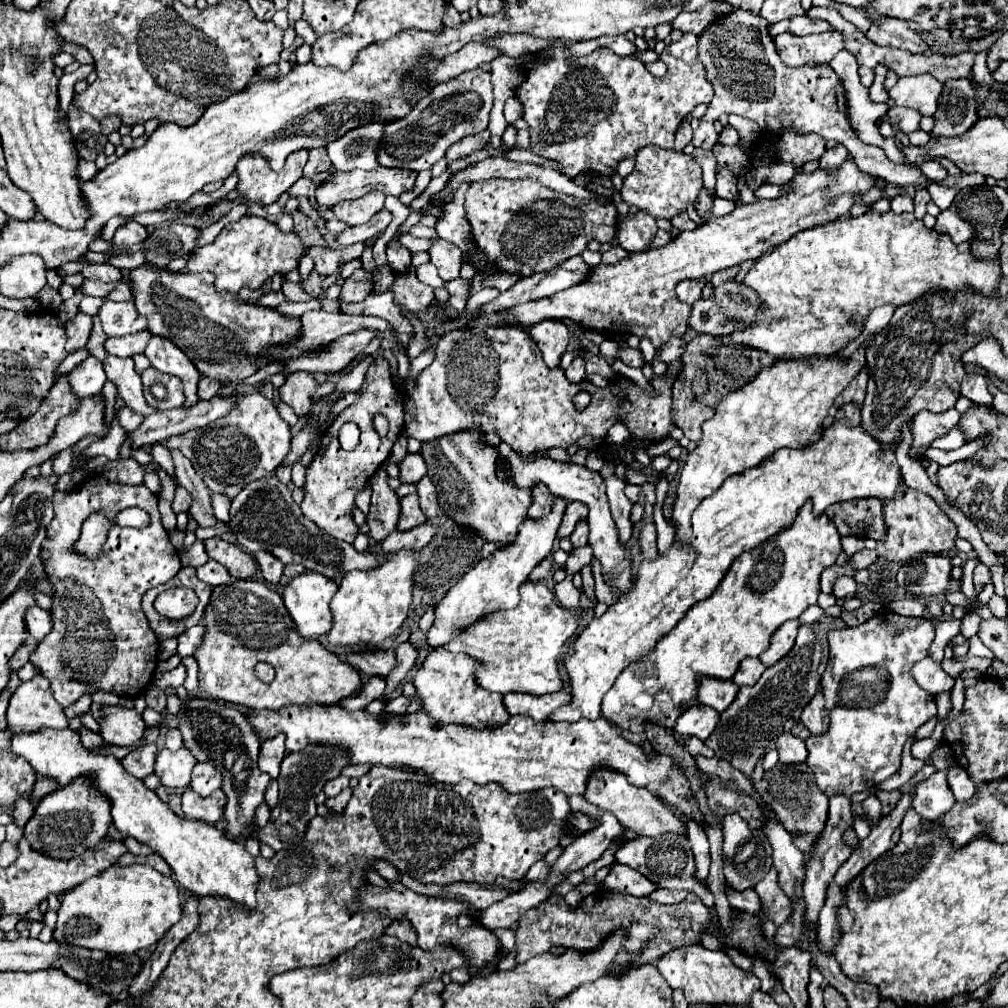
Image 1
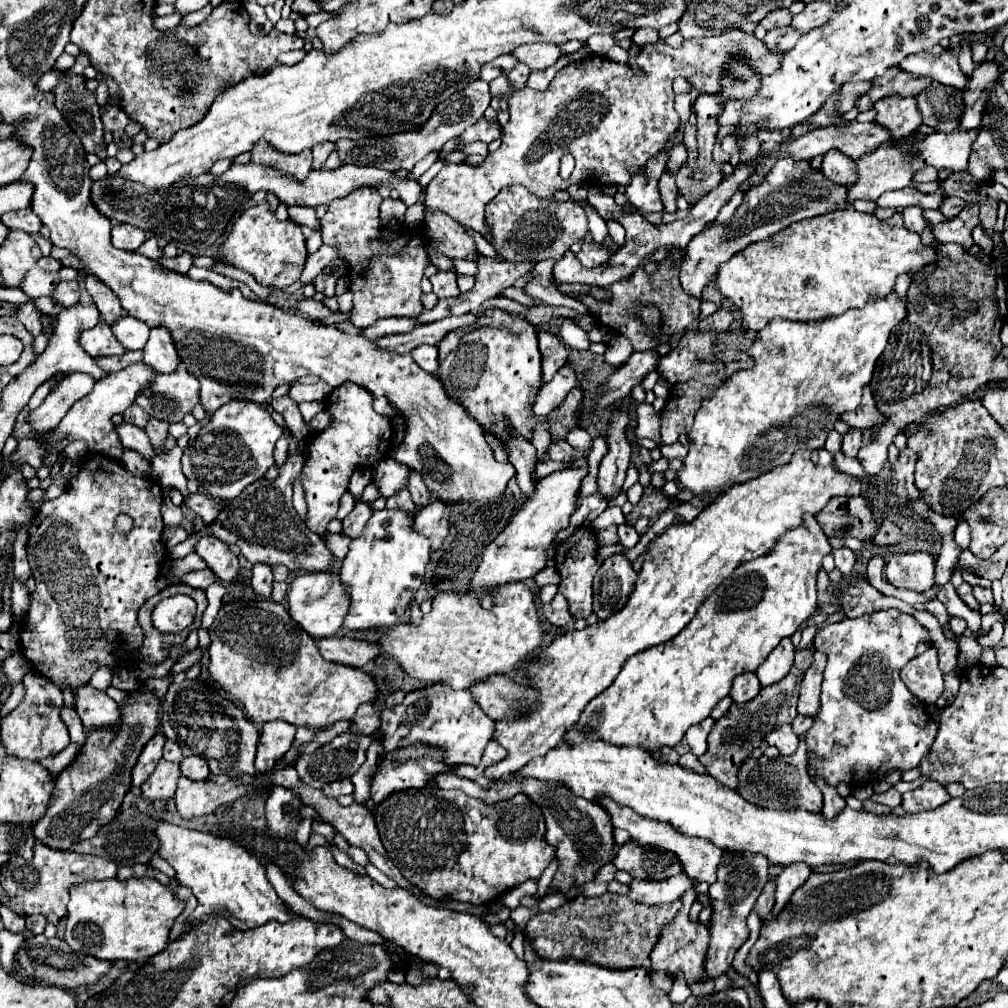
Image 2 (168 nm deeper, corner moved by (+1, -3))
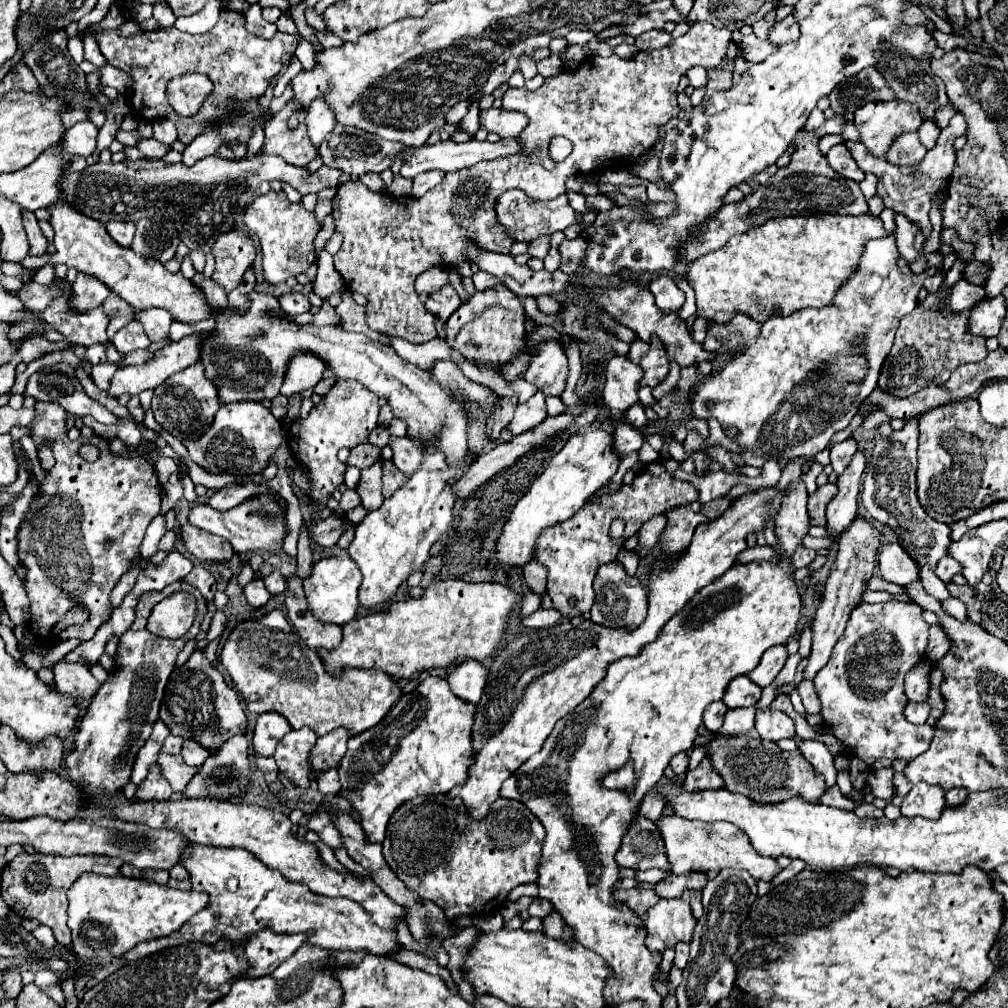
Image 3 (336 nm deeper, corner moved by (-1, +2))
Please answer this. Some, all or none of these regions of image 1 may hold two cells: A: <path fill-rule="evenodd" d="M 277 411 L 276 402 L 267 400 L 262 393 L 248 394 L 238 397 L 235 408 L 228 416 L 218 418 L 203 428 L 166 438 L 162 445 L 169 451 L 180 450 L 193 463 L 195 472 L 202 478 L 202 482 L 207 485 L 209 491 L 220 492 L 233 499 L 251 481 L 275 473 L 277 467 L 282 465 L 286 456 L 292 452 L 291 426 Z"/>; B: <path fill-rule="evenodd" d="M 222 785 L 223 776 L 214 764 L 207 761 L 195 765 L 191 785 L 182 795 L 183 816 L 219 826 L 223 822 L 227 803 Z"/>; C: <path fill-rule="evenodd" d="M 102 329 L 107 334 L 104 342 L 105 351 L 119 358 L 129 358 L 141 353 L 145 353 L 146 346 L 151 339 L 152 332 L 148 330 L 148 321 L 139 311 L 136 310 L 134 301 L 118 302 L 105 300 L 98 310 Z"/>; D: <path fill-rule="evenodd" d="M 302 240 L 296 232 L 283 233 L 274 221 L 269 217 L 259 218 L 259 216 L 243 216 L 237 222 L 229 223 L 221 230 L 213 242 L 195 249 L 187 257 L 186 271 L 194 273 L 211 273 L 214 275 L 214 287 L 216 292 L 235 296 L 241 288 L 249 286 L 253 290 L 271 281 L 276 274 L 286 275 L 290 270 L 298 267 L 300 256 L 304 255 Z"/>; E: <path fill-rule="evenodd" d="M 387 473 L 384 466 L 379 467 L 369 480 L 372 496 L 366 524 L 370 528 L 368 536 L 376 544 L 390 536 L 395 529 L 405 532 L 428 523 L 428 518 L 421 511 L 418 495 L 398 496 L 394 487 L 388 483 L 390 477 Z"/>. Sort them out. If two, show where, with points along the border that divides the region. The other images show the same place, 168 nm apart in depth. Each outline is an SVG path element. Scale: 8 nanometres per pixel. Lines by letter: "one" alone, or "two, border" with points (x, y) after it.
A: one
B: two, border (189, 788), (203, 796), (210, 794), (218, 788), (221, 789)
C: two, border (147, 329), (140, 329), (122, 336), (108, 337)
D: one
E: two, border (402, 498), (400, 518), (396, 524), (397, 528)

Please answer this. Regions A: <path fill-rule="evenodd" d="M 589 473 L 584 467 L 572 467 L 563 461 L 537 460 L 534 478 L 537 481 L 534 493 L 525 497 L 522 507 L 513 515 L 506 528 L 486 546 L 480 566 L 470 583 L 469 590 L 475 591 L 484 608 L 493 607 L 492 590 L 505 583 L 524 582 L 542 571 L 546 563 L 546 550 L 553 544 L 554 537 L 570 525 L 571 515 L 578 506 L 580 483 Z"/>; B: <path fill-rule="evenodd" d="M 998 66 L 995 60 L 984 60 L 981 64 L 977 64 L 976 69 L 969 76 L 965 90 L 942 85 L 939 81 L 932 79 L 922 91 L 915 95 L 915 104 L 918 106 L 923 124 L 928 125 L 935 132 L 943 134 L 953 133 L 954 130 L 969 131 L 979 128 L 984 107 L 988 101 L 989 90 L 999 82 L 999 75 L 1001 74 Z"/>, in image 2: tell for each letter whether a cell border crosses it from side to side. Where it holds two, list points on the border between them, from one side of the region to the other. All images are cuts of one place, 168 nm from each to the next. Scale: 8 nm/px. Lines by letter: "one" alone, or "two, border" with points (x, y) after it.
A: two, border (569, 464), (542, 476), (537, 481)
B: two, border (963, 90), (961, 95), (962, 113), (958, 120), (959, 129)

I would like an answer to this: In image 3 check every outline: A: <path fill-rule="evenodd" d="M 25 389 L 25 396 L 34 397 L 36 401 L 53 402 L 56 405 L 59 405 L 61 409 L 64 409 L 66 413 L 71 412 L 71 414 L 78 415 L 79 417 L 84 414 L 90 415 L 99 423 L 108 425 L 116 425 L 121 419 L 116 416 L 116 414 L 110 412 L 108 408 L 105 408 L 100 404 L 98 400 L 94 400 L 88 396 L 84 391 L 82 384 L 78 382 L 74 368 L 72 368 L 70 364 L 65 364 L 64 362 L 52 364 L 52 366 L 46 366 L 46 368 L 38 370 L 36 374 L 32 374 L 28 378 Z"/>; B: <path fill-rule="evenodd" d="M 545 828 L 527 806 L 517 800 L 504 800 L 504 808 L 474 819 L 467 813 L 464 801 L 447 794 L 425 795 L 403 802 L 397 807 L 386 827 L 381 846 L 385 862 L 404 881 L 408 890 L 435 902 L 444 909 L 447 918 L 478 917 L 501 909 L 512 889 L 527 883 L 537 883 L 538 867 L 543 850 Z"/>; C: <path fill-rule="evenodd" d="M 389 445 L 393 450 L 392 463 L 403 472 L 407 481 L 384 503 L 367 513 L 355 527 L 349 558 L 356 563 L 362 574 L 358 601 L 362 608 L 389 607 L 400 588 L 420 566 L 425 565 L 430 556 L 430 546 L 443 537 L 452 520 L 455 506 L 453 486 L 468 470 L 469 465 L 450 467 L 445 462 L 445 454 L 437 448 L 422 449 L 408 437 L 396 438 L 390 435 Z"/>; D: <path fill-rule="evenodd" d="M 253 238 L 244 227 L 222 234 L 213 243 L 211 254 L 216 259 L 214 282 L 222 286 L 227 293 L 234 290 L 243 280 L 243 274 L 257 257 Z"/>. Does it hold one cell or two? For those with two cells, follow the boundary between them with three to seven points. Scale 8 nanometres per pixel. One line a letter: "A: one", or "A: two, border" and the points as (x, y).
A: one
B: one
C: two, border (423, 449), (422, 459), (417, 470), (407, 477)
D: one

